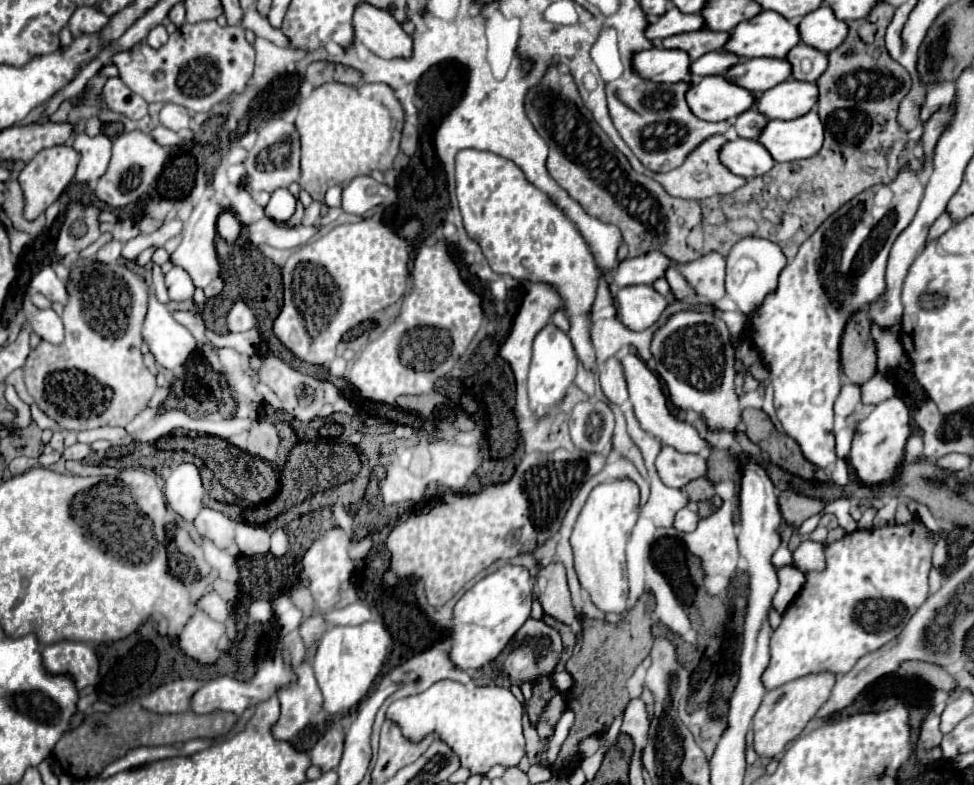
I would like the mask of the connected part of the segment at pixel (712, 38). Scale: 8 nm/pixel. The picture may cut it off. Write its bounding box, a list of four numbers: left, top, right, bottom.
[663,28,731,60]

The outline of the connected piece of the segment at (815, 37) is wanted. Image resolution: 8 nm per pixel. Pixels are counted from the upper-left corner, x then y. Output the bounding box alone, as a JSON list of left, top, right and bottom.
[799,4,849,52]

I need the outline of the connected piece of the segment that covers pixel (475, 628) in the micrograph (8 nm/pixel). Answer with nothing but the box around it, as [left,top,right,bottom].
[449,564,535,670]

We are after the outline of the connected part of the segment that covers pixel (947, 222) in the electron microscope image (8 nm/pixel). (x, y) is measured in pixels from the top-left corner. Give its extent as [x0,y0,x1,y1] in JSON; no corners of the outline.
[929,212,953,240]

